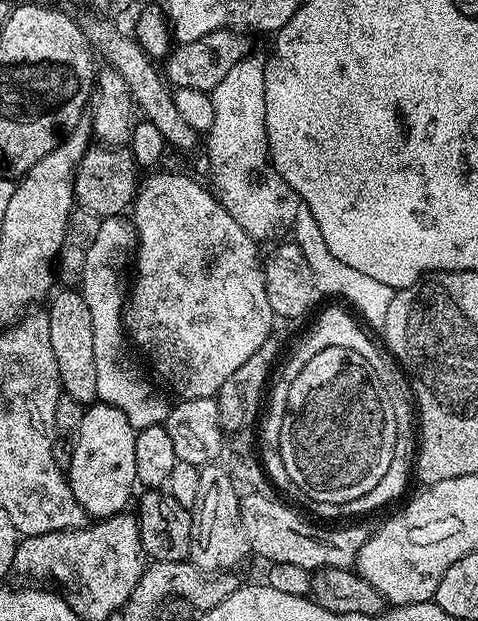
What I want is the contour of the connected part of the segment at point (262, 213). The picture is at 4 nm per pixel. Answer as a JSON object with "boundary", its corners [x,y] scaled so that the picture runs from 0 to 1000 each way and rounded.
{"boundary":[[[529,87],[498,100],[464,132],[444,147],[452,205],[433,217],[431,242],[439,267],[439,303],[446,314],[523,377],[523,383],[550,390],[575,374],[609,369],[623,338],[632,333],[623,312],[573,274],[561,246],[556,222],[556,132],[552,130],[554,92]]]}

